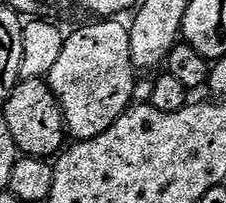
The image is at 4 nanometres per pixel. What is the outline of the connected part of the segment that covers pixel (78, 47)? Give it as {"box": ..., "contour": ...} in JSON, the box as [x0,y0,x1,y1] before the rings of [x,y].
{"box":[45,20,137,142],"contour":[[[91,20],[88,26],[83,26],[80,30],[68,33],[63,40],[61,56],[57,59],[57,65],[53,67],[53,72],[45,79],[50,86],[55,99],[63,109],[63,121],[68,135],[72,134],[72,139],[84,142],[93,136],[101,136],[105,128],[109,128],[122,116],[122,114],[132,105],[131,97],[133,88],[137,81],[137,71],[133,64],[133,56],[129,52],[130,29],[123,26],[119,20]]]}

